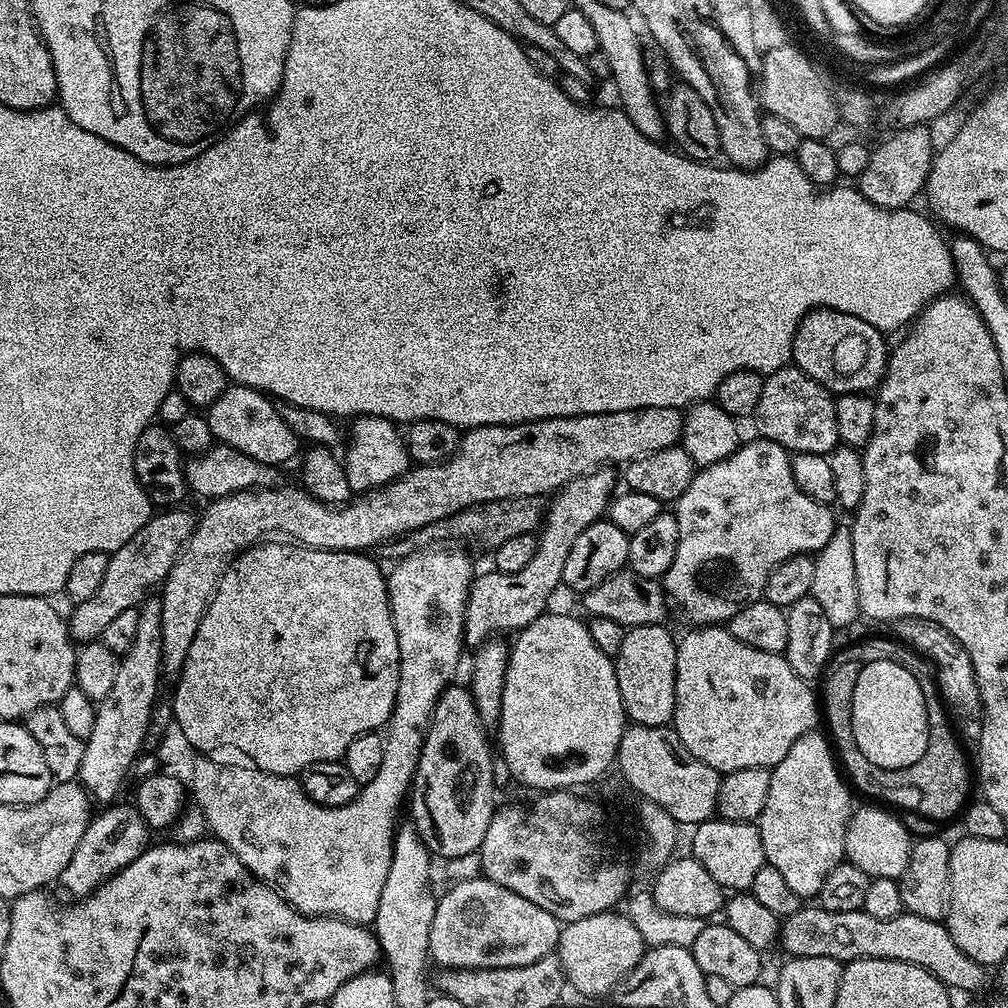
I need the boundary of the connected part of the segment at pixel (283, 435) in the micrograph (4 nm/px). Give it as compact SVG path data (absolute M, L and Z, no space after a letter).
M232 384L207 408L206 419L213 441L234 450L242 450L242 454L250 454L250 458L258 462L284 466L287 460L296 456L298 441L294 430L286 426L279 407L265 393L255 392L241 384Z

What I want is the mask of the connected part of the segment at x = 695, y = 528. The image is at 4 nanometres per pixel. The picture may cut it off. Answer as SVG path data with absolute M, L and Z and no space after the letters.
M755 439L749 444L748 441L741 443L730 458L722 458L722 462L699 469L690 486L686 486L683 494L674 501L680 541L678 554L674 554L674 562L662 583L675 611L677 608L689 620L689 625L727 625L738 610L763 597L766 582L779 564L786 562L786 558L820 552L838 527L829 505L814 502L798 490L788 449L773 440Z

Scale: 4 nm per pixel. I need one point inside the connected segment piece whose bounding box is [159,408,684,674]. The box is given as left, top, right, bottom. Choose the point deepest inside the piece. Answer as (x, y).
(503, 461)

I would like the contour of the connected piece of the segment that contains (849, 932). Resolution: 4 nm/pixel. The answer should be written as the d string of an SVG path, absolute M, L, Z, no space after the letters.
M801 906L792 916L783 917L780 925L779 947L788 951L789 957L805 956L806 958L834 958L841 962L849 960L897 960L925 968L934 978L938 978L945 988L960 992L976 992L984 984L985 965L974 962L974 958L966 958L962 950L950 938L947 923L930 918L918 918L914 914L903 911L894 918L870 918L862 910L856 912L834 913L821 906Z

